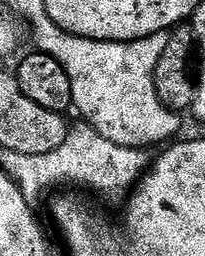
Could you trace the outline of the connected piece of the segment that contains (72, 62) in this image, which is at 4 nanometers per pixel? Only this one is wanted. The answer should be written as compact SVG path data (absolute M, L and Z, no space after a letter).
M42 18L42 34L32 38L33 45L39 51L50 54L58 59L67 72L69 90L74 97L73 105L79 106L87 114L89 125L99 130L108 140L120 142L127 146L136 146L136 140L128 136L140 134L146 136L146 108L158 108L154 97L159 94L152 92L150 82L156 77L158 63L166 54L170 43L170 34L149 34L146 38L138 38L135 42L102 42L98 38L81 38L80 35L67 32L57 26L51 18Z

